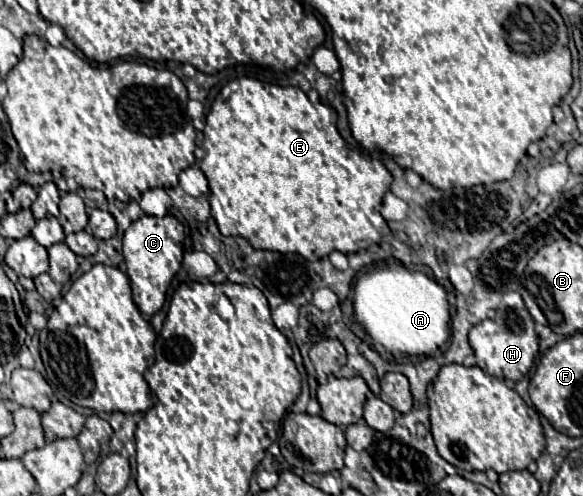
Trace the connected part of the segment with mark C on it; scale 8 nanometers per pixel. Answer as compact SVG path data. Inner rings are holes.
M144 215L126 229L124 261L132 283L134 303L142 313L154 315L162 309L166 301L166 291L182 263L182 243L184 243L184 225L172 215L166 215L162 219L154 215Z

